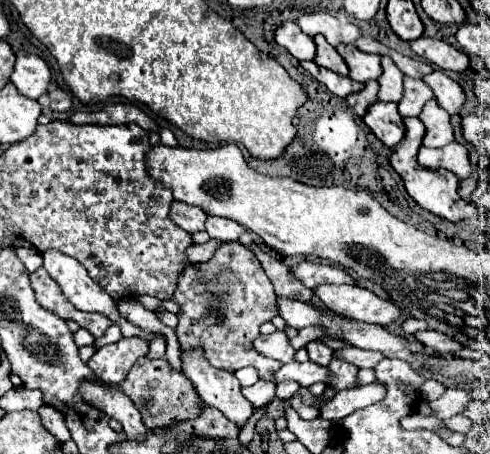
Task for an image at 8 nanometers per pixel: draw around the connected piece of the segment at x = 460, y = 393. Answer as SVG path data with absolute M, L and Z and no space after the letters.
M449 388L449 390L445 390L445 394L441 398L429 402L429 406L435 410L435 416L437 418L447 420L453 414L463 412L471 402L473 402L471 392L461 390L461 388Z

